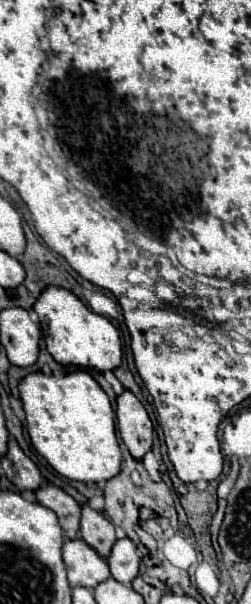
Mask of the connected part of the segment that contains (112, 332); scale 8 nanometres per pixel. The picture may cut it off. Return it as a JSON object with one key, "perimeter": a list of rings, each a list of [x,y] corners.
{"perimeter":[[[46,286],[34,302],[34,310],[40,318],[48,352],[54,356],[56,362],[64,366],[74,364],[80,368],[96,368],[100,372],[120,366],[122,346],[118,330],[108,318],[88,310],[70,290],[60,286]]]}

